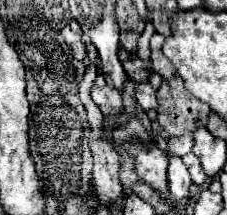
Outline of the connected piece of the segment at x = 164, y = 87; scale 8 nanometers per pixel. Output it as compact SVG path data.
M155 33L151 37L151 67L155 73L159 73L163 77L163 83L157 91L157 101L159 101L159 111L157 111L157 121L159 125L169 133L169 135L185 135L185 133L191 133L199 127L207 127L207 121L209 121L209 113L211 113L211 107L207 107L203 101L199 101L197 97L193 97L187 89L185 89L185 83L183 79L179 77L175 65L163 55L161 51L161 45L163 45L165 37Z

